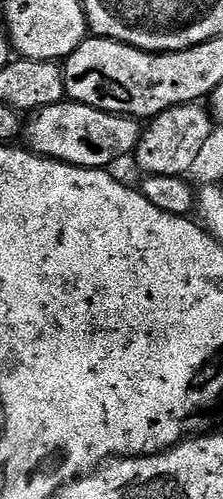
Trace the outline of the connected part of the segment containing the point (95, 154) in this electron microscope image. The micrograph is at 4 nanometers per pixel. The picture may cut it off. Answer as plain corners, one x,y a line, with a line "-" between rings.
71,102
41,108
29,120
32,121
23,125
22,140
33,156
45,156
47,160
60,160
79,168
111,169
115,160
135,153
142,131
141,121
133,117

